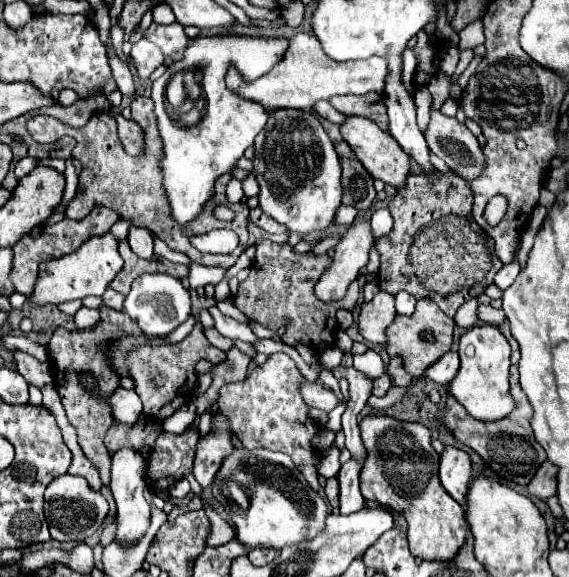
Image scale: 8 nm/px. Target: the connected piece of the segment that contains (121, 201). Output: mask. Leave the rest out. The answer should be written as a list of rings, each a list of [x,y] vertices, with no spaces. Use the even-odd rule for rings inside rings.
[[[135,97],[133,103],[131,103],[131,119],[137,121],[143,127],[143,131],[145,131],[145,145],[147,147],[145,147],[145,155],[141,155],[141,157],[131,157],[131,155],[125,153],[125,149],[123,149],[123,145],[119,141],[119,135],[117,135],[117,123],[107,113],[95,113],[93,119],[89,119],[89,123],[85,127],[81,127],[81,131],[77,131],[73,127],[67,127],[61,121],[53,119],[53,117],[47,117],[47,115],[35,115],[35,117],[31,117],[27,121],[27,131],[29,131],[29,135],[37,143],[53,143],[53,139],[59,139],[63,135],[71,135],[77,141],[73,157],[81,159],[81,163],[83,163],[83,171],[79,175],[79,183],[83,185],[83,191],[77,195],[77,199],[73,199],[69,203],[65,215],[69,219],[83,219],[95,207],[103,205],[107,209],[113,209],[119,217],[133,221],[133,225],[149,227],[171,249],[187,253],[191,257],[191,261],[195,261],[199,265],[223,267],[223,269],[229,269],[231,265],[235,265],[237,257],[251,245],[249,207],[245,203],[235,203],[235,205],[229,203],[227,197],[225,197],[225,187],[221,187],[221,197],[213,199],[213,207],[217,203],[227,205],[235,213],[233,221],[217,221],[211,215],[211,209],[203,209],[203,213],[199,213],[191,223],[187,223],[187,225],[175,223],[175,219],[171,215],[169,199],[167,199],[167,195],[163,191],[165,189],[163,187],[163,173],[161,173],[161,167],[159,167],[159,159],[163,157],[163,147],[161,147],[163,141],[161,141],[161,135],[159,135],[159,129],[157,129],[157,117],[155,117],[155,111],[153,111],[153,101],[149,97]],[[115,163],[121,163],[117,179],[115,179]],[[219,227],[229,227],[229,229],[239,233],[241,243],[239,243],[239,247],[233,253],[227,253],[227,255],[201,253],[201,251],[197,251],[195,247],[189,245],[189,239],[193,235],[209,233],[209,231],[219,229]]]

